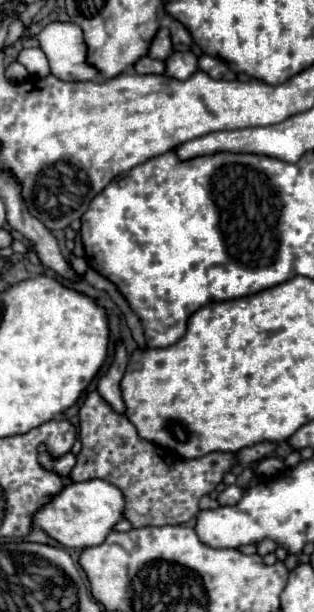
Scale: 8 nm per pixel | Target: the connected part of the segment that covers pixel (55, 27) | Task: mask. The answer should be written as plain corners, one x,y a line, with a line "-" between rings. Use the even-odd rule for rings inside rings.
52,22
48,24
40,34
40,48
44,50
48,62
50,62
50,72
54,76
60,76
60,80
94,80
98,78
98,70
88,64
88,46
84,44
84,34
80,32
80,26
70,24
70,22

